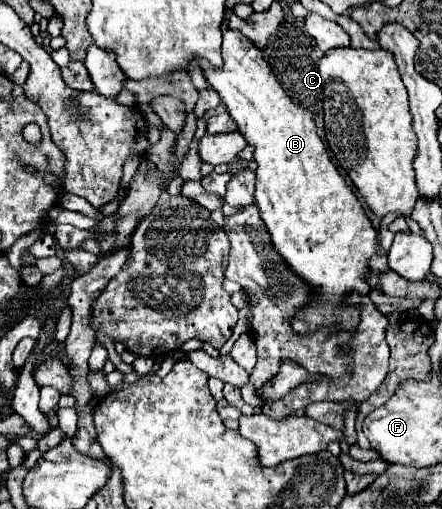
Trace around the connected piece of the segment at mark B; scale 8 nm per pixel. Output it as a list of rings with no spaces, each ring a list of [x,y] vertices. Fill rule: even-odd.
[[[224,27],[222,35],[224,35],[224,41],[222,41],[224,65],[220,69],[210,67],[206,59],[198,59],[198,65],[204,71],[208,85],[220,95],[222,103],[226,105],[226,111],[238,125],[238,131],[244,135],[248,145],[254,147],[254,159],[258,163],[256,205],[260,207],[262,219],[272,235],[272,243],[276,251],[286,259],[286,263],[294,269],[294,273],[298,273],[302,279],[306,279],[310,285],[316,287],[312,305],[300,311],[300,315],[292,321],[292,327],[296,333],[310,335],[322,323],[340,321],[344,329],[352,331],[354,325],[358,323],[358,309],[356,307],[344,309],[344,297],[350,291],[358,291],[360,295],[370,293],[370,287],[364,275],[368,269],[368,259],[378,249],[376,231],[372,223],[368,221],[364,209],[360,207],[360,201],[356,199],[352,189],[346,185],[346,181],[342,179],[334,163],[330,161],[326,147],[316,133],[312,113],[292,103],[290,95],[280,85],[270,65],[264,61],[262,51],[248,37],[244,37],[240,31],[230,29],[230,27]]]

